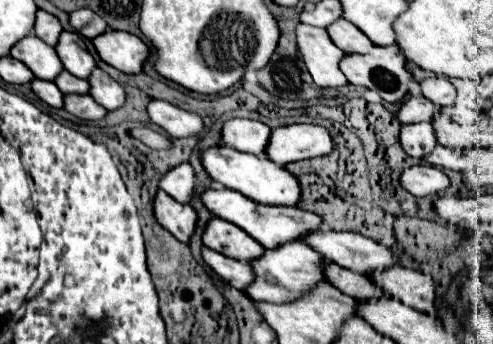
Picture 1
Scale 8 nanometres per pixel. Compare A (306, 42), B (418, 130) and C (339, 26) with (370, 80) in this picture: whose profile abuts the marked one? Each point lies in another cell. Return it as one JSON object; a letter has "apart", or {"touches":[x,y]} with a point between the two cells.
{"A":{"touches":[341,71]},"B":"apart","C":{"touches":[360,52]}}

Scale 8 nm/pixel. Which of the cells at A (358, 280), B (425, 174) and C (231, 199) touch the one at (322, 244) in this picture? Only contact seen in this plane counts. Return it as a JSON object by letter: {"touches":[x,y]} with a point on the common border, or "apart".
{"A":{"touches":[345,267]},"B":"apart","C":{"touches":[308,232]}}

